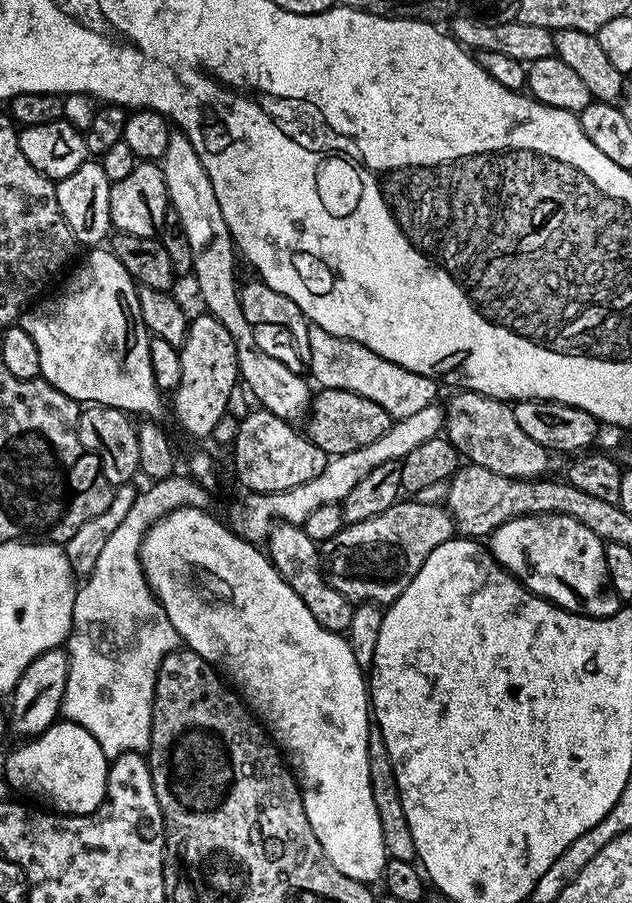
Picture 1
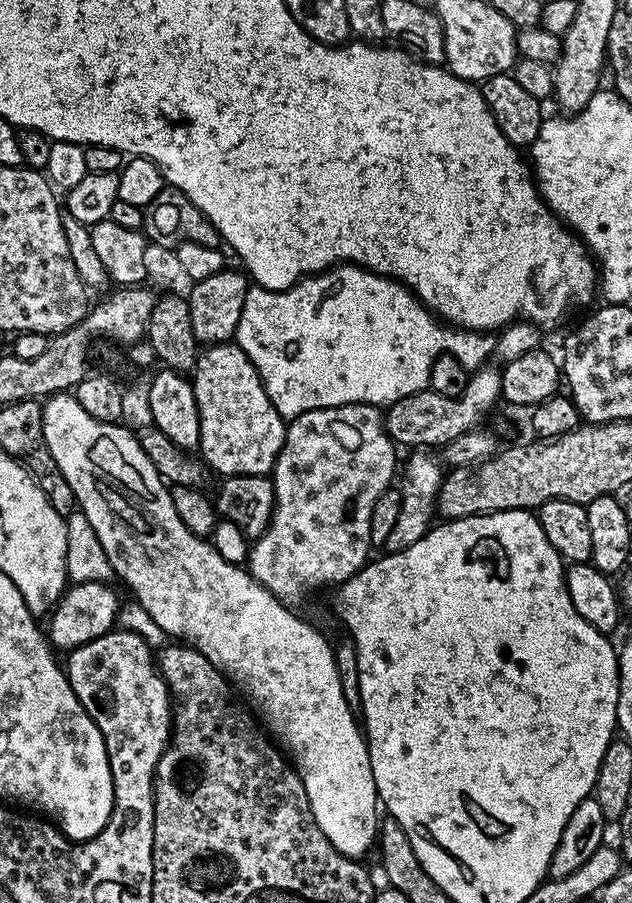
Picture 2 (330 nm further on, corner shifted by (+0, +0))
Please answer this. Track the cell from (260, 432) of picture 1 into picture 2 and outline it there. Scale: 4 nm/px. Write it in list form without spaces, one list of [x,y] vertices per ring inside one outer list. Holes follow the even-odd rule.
[[[235,342],[207,345],[197,355],[196,366],[190,376],[194,398],[198,402],[200,415],[199,455],[209,469],[225,476],[268,476],[276,464],[278,454],[284,445],[286,431],[285,417],[274,410],[270,398],[264,389],[264,383],[250,358]]]

